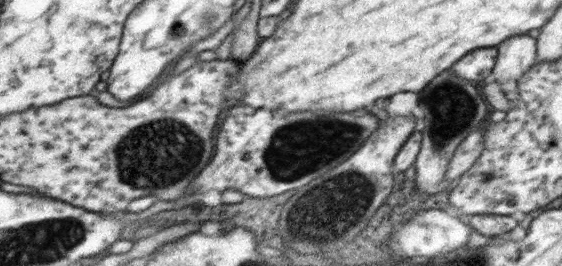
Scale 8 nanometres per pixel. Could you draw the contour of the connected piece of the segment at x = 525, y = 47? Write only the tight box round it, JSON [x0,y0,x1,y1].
[492,34,537,85]

